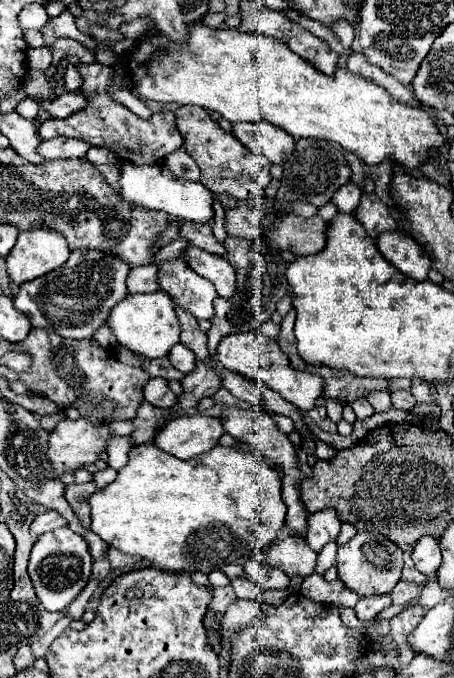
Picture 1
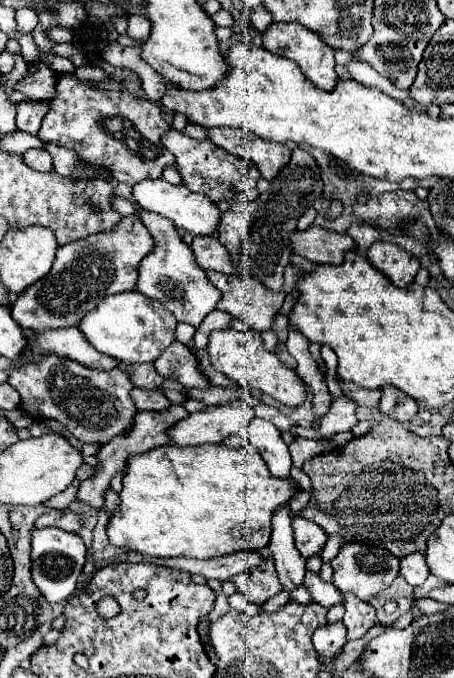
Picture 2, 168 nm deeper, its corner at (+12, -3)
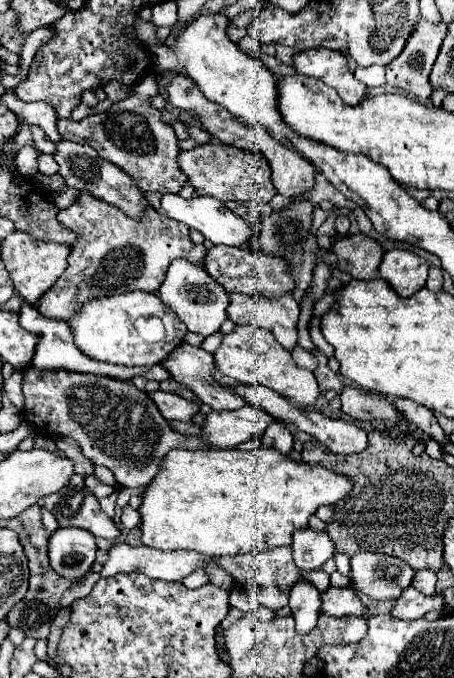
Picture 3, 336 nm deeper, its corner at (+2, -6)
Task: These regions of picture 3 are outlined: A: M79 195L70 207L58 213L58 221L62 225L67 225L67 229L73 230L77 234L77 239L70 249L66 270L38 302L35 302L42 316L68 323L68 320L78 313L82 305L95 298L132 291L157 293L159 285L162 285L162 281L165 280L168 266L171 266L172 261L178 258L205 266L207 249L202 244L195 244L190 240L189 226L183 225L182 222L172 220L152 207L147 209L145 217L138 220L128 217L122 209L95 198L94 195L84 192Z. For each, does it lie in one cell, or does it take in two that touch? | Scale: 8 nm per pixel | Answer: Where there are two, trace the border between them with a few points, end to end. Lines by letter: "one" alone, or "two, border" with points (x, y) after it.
A: one

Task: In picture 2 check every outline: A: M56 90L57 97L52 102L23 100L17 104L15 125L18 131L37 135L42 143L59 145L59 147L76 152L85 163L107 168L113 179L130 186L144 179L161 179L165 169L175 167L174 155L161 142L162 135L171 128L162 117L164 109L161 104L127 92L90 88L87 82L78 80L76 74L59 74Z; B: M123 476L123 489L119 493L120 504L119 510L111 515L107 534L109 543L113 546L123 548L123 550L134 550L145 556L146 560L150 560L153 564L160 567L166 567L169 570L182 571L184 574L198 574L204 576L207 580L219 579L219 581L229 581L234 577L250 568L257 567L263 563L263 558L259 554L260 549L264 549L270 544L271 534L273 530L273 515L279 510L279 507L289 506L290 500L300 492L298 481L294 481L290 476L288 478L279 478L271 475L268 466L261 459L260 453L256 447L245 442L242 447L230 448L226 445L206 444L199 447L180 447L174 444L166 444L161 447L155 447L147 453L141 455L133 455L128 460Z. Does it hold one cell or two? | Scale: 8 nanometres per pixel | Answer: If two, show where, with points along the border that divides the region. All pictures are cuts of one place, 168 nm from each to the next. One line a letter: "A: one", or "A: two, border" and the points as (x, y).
A: two, border (49, 102), (43, 118), (37, 134)
B: two, border (258, 551), (240, 549), (210, 558), (177, 555), (151, 557), (149, 559)

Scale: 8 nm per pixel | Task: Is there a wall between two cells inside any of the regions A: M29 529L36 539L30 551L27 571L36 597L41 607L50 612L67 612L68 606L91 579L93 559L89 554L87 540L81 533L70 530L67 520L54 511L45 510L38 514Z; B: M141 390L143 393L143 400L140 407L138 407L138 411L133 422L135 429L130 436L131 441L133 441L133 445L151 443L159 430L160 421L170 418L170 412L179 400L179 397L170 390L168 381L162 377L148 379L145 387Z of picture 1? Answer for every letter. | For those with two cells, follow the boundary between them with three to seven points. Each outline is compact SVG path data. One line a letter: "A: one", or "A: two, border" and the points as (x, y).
A: two, border (66, 527), (61, 526), (52, 529), (36, 538)
B: two, border (143, 399), (151, 407), (168, 408), (171, 410)

